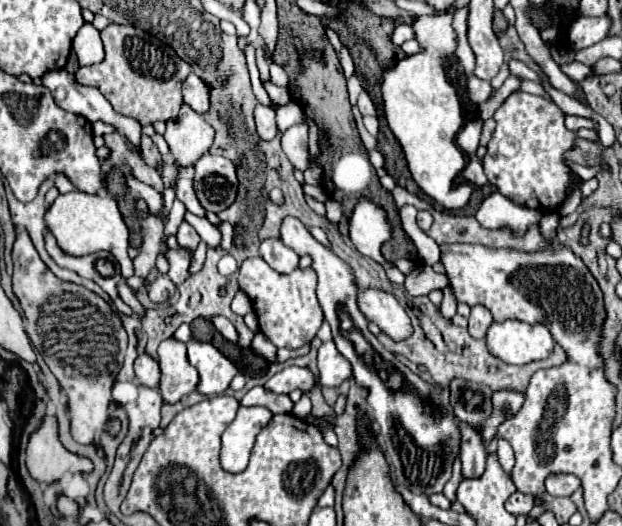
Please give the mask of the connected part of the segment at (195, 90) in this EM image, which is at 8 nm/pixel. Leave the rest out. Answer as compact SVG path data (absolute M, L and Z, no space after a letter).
M190 73L190 79L186 79L186 83L182 83L182 93L184 93L184 103L190 109L194 109L200 115L208 113L208 109L210 109L210 89L196 73Z

